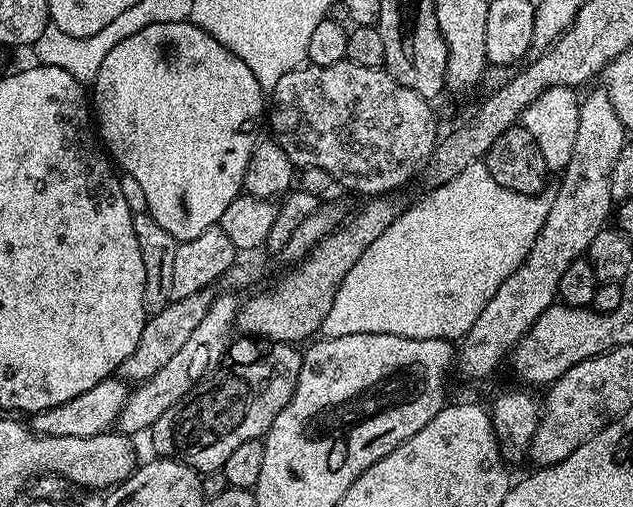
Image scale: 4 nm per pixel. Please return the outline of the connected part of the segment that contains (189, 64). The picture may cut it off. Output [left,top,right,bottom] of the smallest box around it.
[90,21,266,241]

